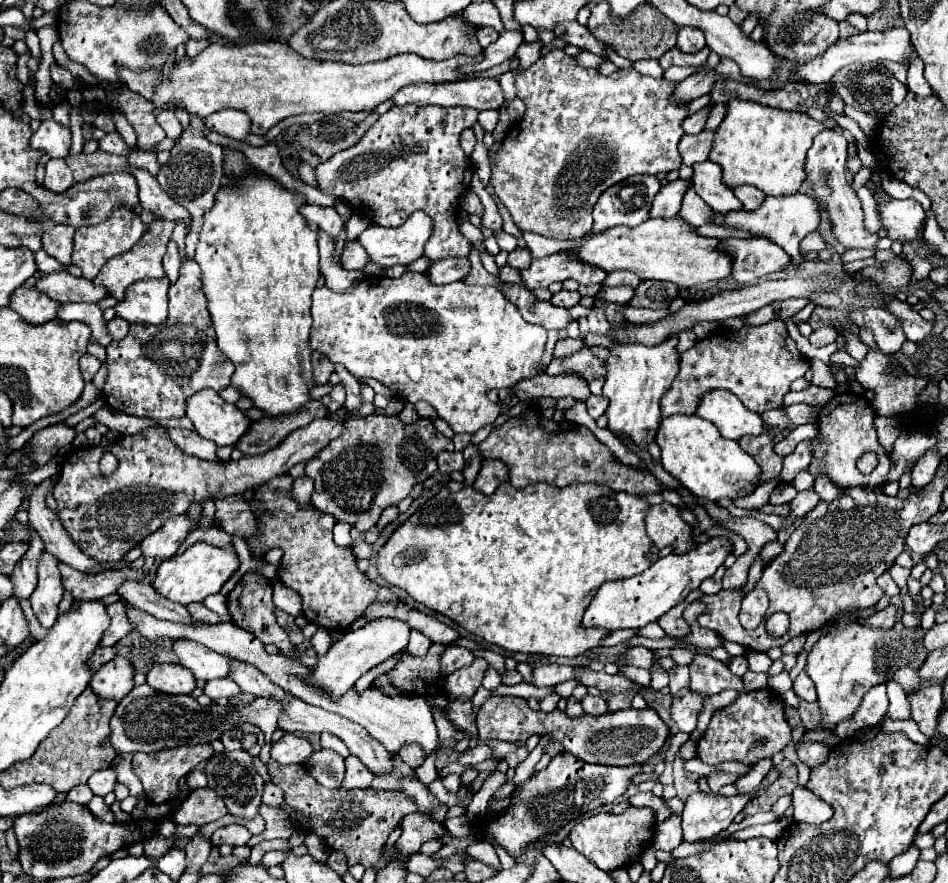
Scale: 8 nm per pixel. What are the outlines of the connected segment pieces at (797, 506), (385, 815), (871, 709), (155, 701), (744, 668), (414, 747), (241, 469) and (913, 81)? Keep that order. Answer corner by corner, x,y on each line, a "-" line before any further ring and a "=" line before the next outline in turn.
814,488
804,490
804,492
798,492
798,496
790,502
790,506
792,506
792,516
798,516
798,518
806,516
820,500
822,500
822,498
818,496
818,492
816,492
=
274,760
268,762
268,772
274,780
274,784
278,784
284,792
286,802
308,814
310,818
310,832
318,834
330,848
334,850
342,850
348,858
348,864
358,864
362,862
362,866
382,866
380,864
380,854
382,848
386,844
386,838
390,836
390,832
400,824
400,820
410,814
416,812
416,804
412,800
408,800
402,792
390,792
390,790
374,790
374,788
366,788
366,790
346,790
346,788
338,788
338,790
326,790
324,786
320,786
304,766
280,766
=
878,684
870,688
870,692
862,698
862,704
858,706
858,710
848,720
838,722
834,734
840,738
852,738
856,732
864,728
878,726
886,714
886,708
888,708
886,684
=
148,684
132,688
124,700
116,706
114,716
110,720
110,744
112,748
122,754
122,752
158,752
166,748
176,748
176,746
194,746
194,744
204,744
222,738
226,730
236,728
238,724
256,724
264,736
266,742
272,740
272,734
278,730
278,720
284,714
284,704
276,698
254,698
248,704
210,704
210,706
200,706
190,694
180,694
180,696
168,696
162,692
156,692
148,688
=
736,656
736,658
728,664
728,668
730,668
732,674
736,674
738,678
744,678
744,674
748,672
748,662
746,662
744,656
=
404,744
398,752
398,756
410,766
410,768
418,768
424,764
426,760
426,754
424,754
424,748
420,748
420,744
=
328,416
316,418
308,426
290,432
288,440
266,454
244,456
238,462
208,462
188,456
170,442
164,430
144,430
134,436
124,436
124,440
110,446
112,454
118,458
118,468
108,476
108,486
102,486
104,474
100,472
104,448
78,448
66,458
54,490
58,518
84,554
94,556
100,562
116,562
148,534
160,530
168,518
186,514
192,504
200,504
206,498
218,500
244,494
248,488
260,486
274,476
288,474
296,464
310,462
332,438
340,436
342,430
344,420
=
914,52
912,58
910,58
910,68
908,68
908,88
914,92
914,94
920,94
920,96
930,96
932,90
930,90
930,84
924,80
924,62
920,60
920,56

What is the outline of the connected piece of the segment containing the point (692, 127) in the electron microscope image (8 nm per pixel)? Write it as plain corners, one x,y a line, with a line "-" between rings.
704,108
704,110
688,116
688,118
682,122
684,134
698,134
700,130
704,130
704,122
706,122
708,114
710,114
710,108

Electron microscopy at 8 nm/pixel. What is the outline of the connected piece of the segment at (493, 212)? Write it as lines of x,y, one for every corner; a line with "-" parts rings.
474,174
472,176
472,182
470,182
470,190
474,194
478,194
482,206
484,206
484,214
481,218
482,225
490,229
493,233
498,232
498,228
502,228
502,218
500,218
500,212
496,208
496,202
492,200
492,196
486,192
486,188
482,186
480,178

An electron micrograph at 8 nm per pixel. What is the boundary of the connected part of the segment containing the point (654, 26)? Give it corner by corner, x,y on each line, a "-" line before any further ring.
600,2
592,8
592,14
588,18
588,30
592,32
592,36
596,36
598,40
604,40
604,44
614,48
614,52
618,52
622,58
628,58
632,62
642,58
660,58
664,52
674,48
676,28
678,26
672,24
656,8
652,8
650,2
642,4
636,12
632,12
632,16
628,16
628,20
622,20
622,22
608,20
608,4

